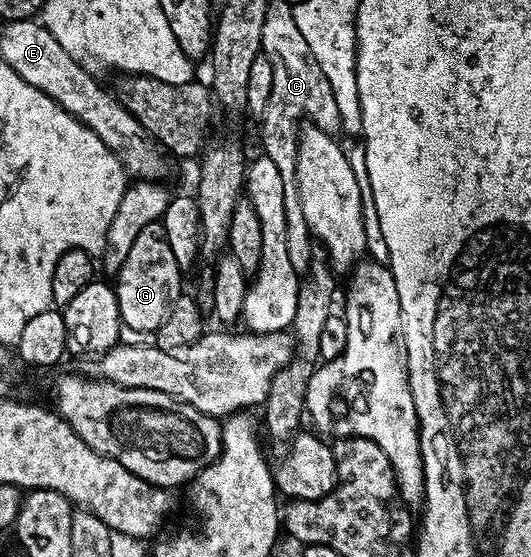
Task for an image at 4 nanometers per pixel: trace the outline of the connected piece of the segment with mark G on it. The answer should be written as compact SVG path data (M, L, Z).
M152 223L141 227L141 235L137 235L133 248L129 250L129 255L117 274L116 281L119 282L114 282L113 285L124 326L135 333L154 334L161 323L165 323L172 303L180 297L182 289L179 288L183 285L183 277L184 270L179 268L177 259L173 256L162 224Z

